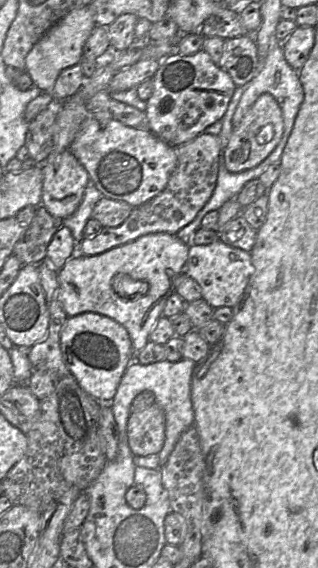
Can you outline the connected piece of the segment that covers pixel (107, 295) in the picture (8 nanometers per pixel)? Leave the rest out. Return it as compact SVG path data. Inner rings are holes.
M153 233L104 253L85 256L80 252L79 243L76 243L73 256L57 272L64 311L69 317L93 312L115 320L127 330L133 351L137 354L150 341L150 333L163 316L167 299L175 292L175 279L184 273L189 246L176 235ZM117 274L146 282L148 292L140 297L130 296L131 299L120 297L112 287L112 280Z

